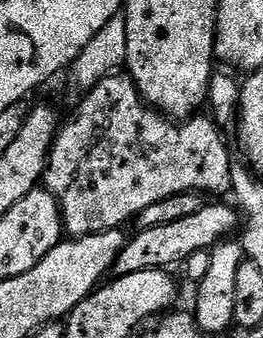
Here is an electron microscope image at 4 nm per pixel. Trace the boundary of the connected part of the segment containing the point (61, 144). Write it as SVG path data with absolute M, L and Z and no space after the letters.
M127 73L107 75L102 81L98 81L98 85L94 85L91 91L77 103L80 104L76 107L76 115L70 116L65 123L63 120L62 126L57 130L56 139L52 143L52 148L48 154L48 168L44 171L44 178L42 180L43 186L60 203L60 214L64 217L64 229L69 236L93 235L94 233L123 228L125 226L123 223L127 219L135 220L147 207L154 205L158 201L166 201L170 197L174 197L182 190L182 187L185 191L195 191L197 193L209 191L212 197L223 196L220 195L223 191L225 193L231 192L234 156L228 152L228 147L224 144L225 132L222 130L220 124L216 122L215 118L207 117L208 119L200 119L201 117L193 117L177 121L169 119L166 115L161 115L155 107L148 106L140 98L140 91L136 87L136 82Z

